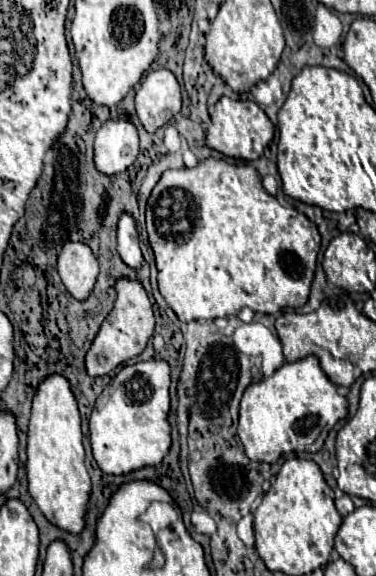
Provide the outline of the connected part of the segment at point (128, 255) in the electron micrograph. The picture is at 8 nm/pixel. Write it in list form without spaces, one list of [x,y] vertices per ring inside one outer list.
[[[124,213],[118,221],[118,255],[132,269],[138,269],[142,263],[142,251],[138,245],[136,223],[128,213]]]

